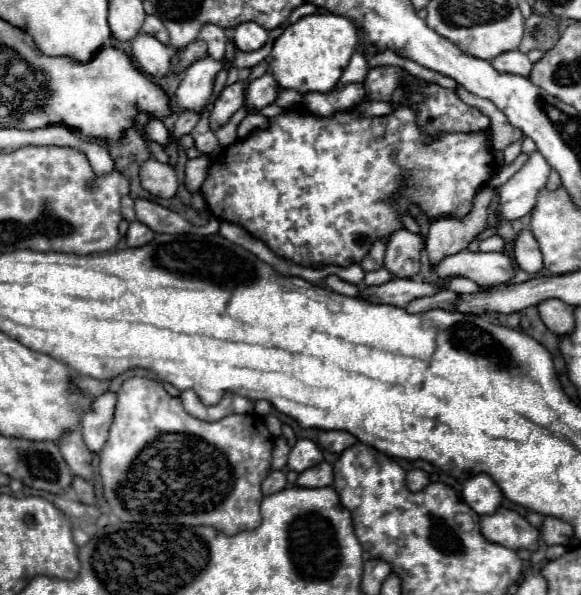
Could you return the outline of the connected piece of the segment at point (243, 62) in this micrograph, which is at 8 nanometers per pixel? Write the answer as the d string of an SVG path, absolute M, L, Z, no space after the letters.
M272 40L266 46L262 46L260 50L256 50L256 52L240 52L240 50L236 50L232 66L234 68L252 68L252 66L256 66L258 62L262 62L262 60L268 58L270 46L272 46Z

